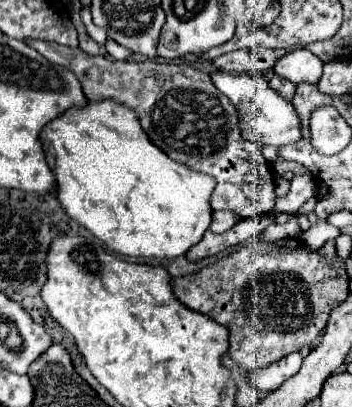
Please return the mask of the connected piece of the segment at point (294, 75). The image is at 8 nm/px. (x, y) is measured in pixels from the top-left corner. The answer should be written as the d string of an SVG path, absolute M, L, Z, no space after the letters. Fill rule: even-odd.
M299 48L293 50L289 54L285 54L273 68L279 76L299 84L299 82L311 82L315 84L317 78L321 76L323 70L323 62L319 60L319 56L315 56L313 52L309 52L307 48Z

